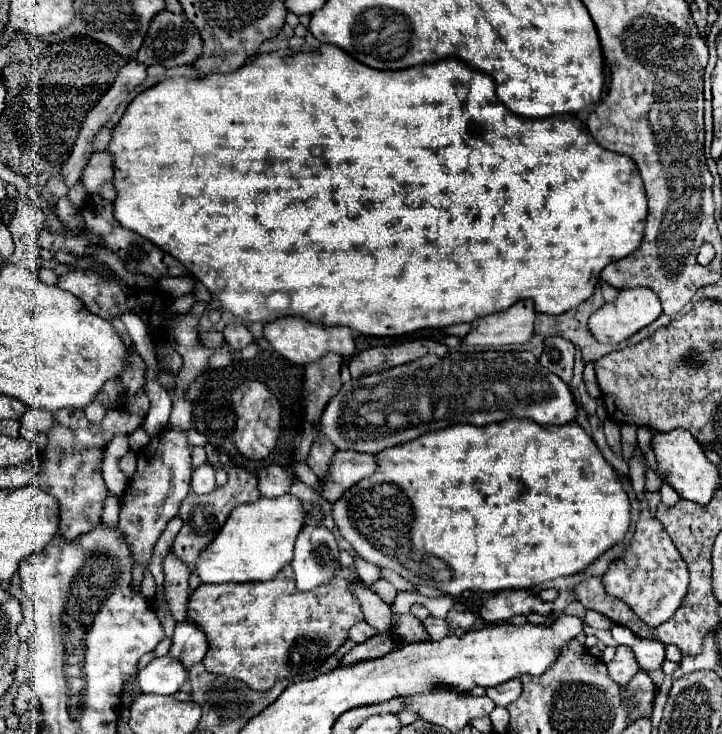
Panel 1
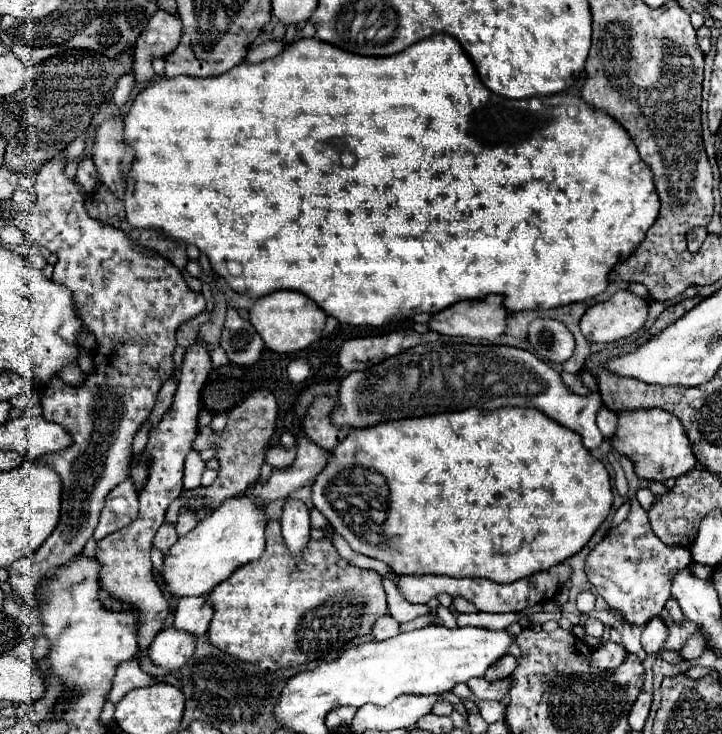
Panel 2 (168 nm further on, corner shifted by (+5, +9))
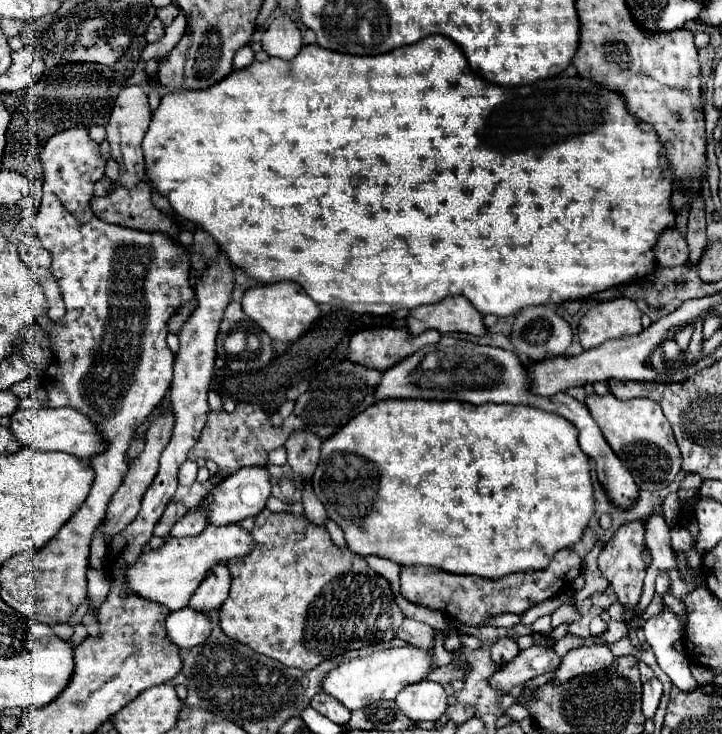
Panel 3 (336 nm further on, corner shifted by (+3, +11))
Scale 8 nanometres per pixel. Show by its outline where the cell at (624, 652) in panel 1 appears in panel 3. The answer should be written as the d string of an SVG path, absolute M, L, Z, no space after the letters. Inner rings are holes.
M581 646L573 648L565 654L561 666L551 676L553 684L565 684L565 680L571 680L581 674L593 674L601 668L611 666L613 652L607 646Z

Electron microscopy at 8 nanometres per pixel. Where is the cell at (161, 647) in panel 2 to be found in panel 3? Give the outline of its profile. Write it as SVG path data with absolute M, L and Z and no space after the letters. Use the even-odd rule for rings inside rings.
M185 606L179 612L169 612L167 634L173 644L181 650L203 644L211 634L211 618L207 612L195 612L195 608Z

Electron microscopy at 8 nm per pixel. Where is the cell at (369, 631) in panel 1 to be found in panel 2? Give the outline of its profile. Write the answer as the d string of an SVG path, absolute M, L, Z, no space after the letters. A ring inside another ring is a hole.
M391 616L377 618L377 622L373 624L373 630L371 630L371 636L375 640L387 640L387 638L393 638L397 634L399 634L399 622L393 620Z

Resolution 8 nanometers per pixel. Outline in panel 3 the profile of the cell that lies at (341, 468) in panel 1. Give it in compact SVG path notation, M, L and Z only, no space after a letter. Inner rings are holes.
M261 466L255 468L241 468L235 474L227 476L217 488L213 488L203 500L201 500L201 508L205 510L207 516L207 524L213 526L227 526L227 524L237 524L247 516L257 516L263 506L267 496L271 494L271 482L267 476L267 470Z

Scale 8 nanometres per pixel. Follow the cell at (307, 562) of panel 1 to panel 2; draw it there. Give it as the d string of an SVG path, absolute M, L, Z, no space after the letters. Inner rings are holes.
M287 500L281 516L281 530L285 544L293 556L303 556L311 542L311 516L309 508L299 500Z

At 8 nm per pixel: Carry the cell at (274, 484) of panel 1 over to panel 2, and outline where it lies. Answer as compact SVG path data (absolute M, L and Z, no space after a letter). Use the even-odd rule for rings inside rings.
M275 446L269 448L265 454L265 462L273 468L273 470L281 470L281 468L289 468L293 464L297 448L285 448L285 446Z

